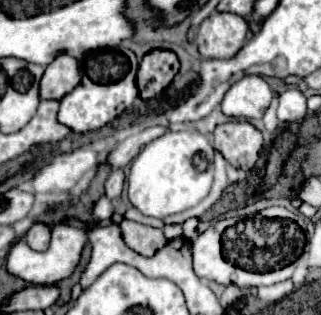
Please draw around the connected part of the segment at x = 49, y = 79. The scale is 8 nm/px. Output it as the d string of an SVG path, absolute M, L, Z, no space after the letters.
M60 54L52 64L46 66L40 82L40 98L60 100L80 84L80 78L80 62L68 54Z

